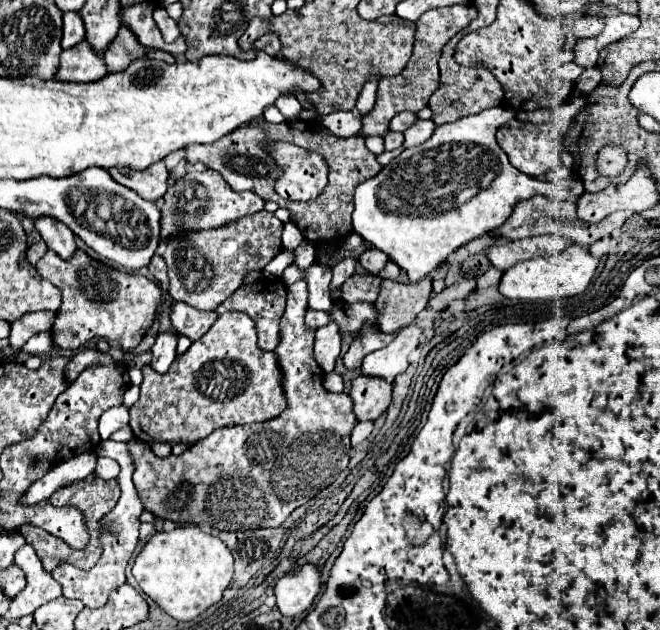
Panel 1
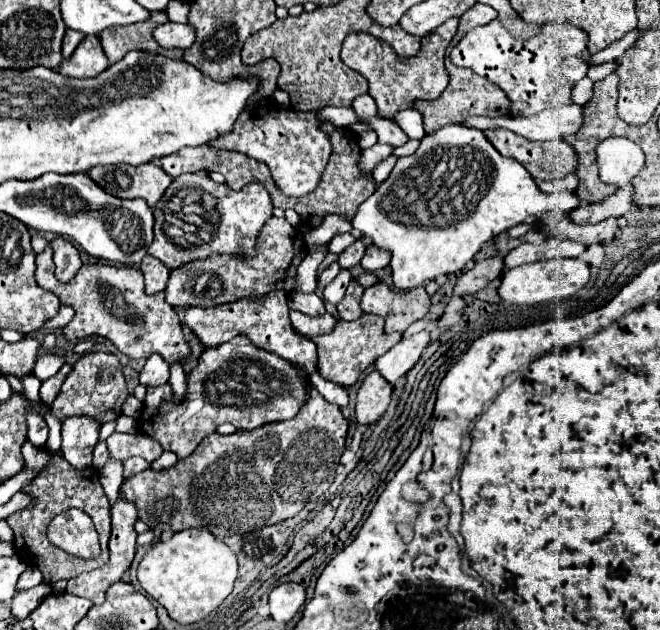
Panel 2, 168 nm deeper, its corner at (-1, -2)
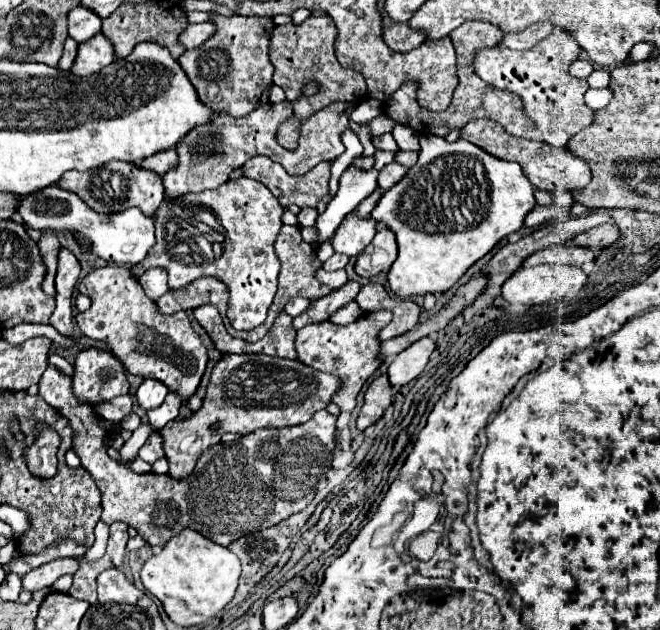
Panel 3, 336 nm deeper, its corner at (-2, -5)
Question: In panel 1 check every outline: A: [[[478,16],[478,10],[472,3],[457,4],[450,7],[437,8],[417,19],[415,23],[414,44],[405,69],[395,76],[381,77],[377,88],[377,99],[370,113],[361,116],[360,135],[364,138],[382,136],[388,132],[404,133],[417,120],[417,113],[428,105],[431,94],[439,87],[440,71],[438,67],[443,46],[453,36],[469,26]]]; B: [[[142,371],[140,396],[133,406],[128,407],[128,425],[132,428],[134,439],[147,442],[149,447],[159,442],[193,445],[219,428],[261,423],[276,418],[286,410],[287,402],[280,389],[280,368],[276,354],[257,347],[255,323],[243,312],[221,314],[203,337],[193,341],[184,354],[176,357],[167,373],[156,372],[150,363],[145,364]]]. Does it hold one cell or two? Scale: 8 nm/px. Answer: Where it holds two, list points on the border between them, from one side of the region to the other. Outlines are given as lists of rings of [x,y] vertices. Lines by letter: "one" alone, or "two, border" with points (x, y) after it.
A: two, border (416, 113), (411, 110), (400, 111), (390, 120), (388, 126), (390, 130)
B: one

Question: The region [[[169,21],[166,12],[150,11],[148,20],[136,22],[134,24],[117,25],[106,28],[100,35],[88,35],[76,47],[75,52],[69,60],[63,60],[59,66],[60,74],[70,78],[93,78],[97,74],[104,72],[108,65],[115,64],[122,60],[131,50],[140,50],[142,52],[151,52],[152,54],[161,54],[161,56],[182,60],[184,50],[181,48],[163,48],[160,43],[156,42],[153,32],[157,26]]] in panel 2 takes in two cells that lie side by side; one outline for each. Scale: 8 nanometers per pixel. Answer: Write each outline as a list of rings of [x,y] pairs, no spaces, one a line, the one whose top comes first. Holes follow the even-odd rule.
[[[150,11],[150,18],[148,20],[106,28],[99,35],[99,38],[109,65],[122,60],[131,50],[151,52],[152,54],[161,54],[161,56],[170,59],[182,60],[183,49],[163,48],[154,38],[154,29],[168,21],[169,18],[166,12]]]
[[[88,35],[76,47],[70,59],[63,60],[59,71],[70,78],[93,78],[104,72],[108,65],[99,35]]]

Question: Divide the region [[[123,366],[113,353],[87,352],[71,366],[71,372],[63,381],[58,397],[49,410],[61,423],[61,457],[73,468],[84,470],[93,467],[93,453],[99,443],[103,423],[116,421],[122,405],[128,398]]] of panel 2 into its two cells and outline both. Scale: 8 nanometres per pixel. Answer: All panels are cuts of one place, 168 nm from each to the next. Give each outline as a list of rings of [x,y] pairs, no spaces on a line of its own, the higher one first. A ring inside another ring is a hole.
[[[91,351],[81,355],[71,366],[71,372],[49,410],[60,421],[69,416],[90,416],[102,424],[116,421],[129,395],[122,369],[119,358],[113,353]]]
[[[69,416],[61,422],[61,457],[79,470],[93,467],[93,453],[99,443],[102,423],[90,416]]]

